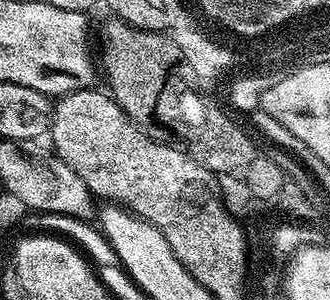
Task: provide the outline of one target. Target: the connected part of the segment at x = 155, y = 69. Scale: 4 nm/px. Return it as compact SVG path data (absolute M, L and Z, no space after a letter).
M117 18L109 19L96 28L96 44L102 47L100 72L106 75L105 87L109 95L126 111L126 117L142 129L150 121L150 108L154 108L154 96L162 84L162 72L166 72L166 64L174 60L174 48L170 48L170 43L175 37L166 32L133 28Z

